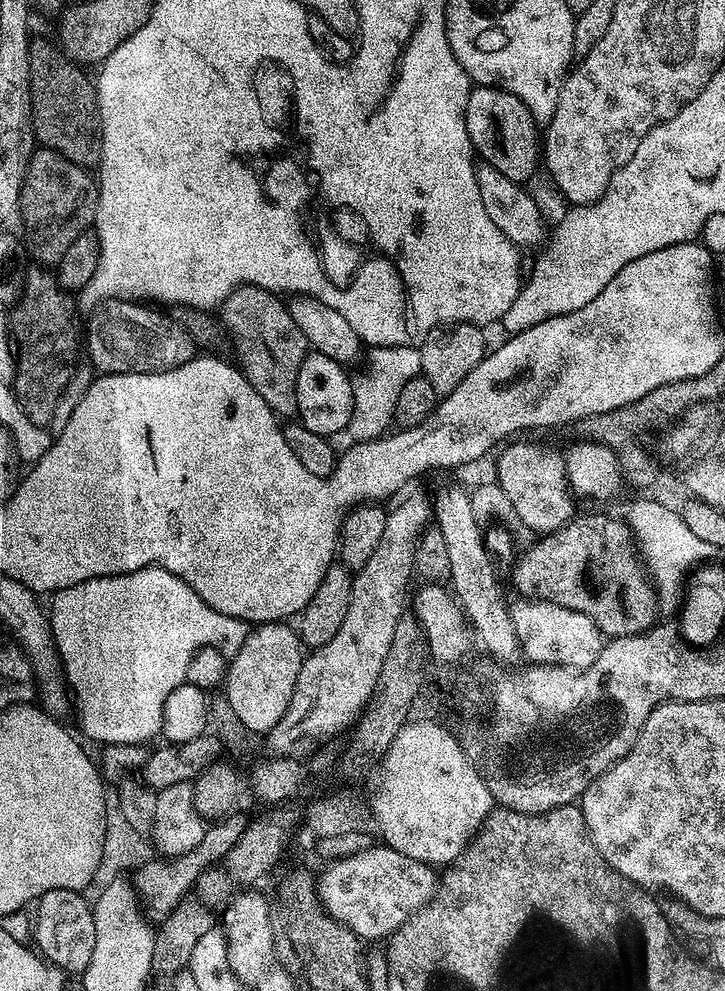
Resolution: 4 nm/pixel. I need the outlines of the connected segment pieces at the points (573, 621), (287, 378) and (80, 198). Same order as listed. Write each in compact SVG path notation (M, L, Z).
M520 598L512 600L512 621L520 639L522 656L525 661L533 660L536 666L559 666L579 670L588 668L606 643L600 628L586 614L566 610L548 600Z
M237 288L222 305L222 324L236 339L244 376L262 394L262 402L270 406L277 417L295 417L296 387L298 370L308 357L309 347L306 334L298 330L294 318L290 318L288 305L277 293L267 292L261 288Z
M37 147L33 152L24 184L20 187L19 219L24 219L32 240L37 244L36 252L44 260L58 262L66 254L70 242L86 229L93 227L96 218L98 184L87 171L70 162L52 148Z

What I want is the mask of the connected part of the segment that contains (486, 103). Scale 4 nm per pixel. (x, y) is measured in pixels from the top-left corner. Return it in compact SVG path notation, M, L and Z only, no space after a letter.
M473 87L470 98L466 102L466 130L470 134L470 142L475 155L483 163L489 164L494 170L498 170L498 174L506 174L506 178L510 178L515 184L528 182L528 179L536 172L536 164L538 168L541 163L542 140L538 135L538 122L532 117L526 105L506 90L498 87Z

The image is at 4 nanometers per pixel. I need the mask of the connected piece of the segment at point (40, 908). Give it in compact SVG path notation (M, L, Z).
M50 890L41 896L35 905L34 912L34 940L35 947L49 964L56 964L63 968L65 973L81 974L87 970L93 957L94 918L92 917L93 905L85 900L79 892L70 890Z

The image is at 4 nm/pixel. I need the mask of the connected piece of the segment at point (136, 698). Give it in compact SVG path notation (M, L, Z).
M143 568L127 572L125 576L103 576L82 582L78 586L64 588L61 592L51 597L52 612L50 608L50 623L52 626L52 637L56 643L56 655L60 657L63 675L66 677L67 687L70 689L71 699L76 699L76 716L80 719L80 728L92 740L97 740L97 745L106 744L142 744L147 745L148 740L155 736L159 737L164 730L164 707L170 694L178 690L178 686L186 683L188 678L188 667L194 658L194 654L203 648L216 648L223 656L229 658L235 656L236 651L246 642L250 631L250 625L244 620L230 618L226 614L218 614L198 596L189 584L182 578L170 574L165 568Z

